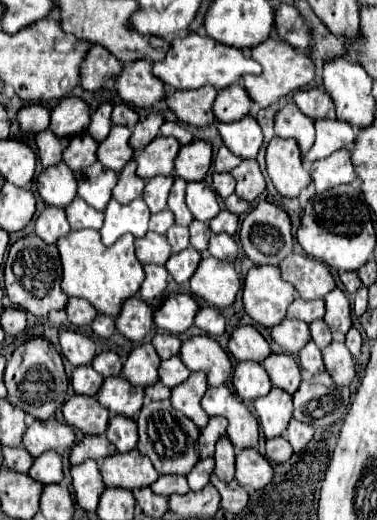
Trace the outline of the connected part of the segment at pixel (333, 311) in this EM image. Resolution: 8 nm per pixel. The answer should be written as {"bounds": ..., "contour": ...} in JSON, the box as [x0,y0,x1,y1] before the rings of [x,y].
{"bounds":[325,289,351,337],"contour":[[[333,289],[327,297],[325,297],[325,323],[331,327],[333,333],[337,333],[339,337],[345,335],[351,329],[351,307],[349,307],[349,299],[341,289]]]}

